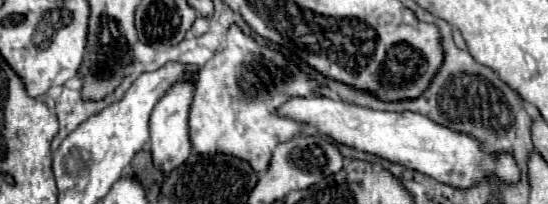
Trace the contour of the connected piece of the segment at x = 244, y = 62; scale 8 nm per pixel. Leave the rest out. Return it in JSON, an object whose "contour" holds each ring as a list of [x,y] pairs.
{"contour":[[[237,24],[227,32],[225,48],[207,60],[199,70],[197,90],[189,112],[189,136],[199,154],[223,152],[247,160],[253,170],[267,172],[273,148],[303,132],[307,124],[275,116],[275,112],[291,98],[323,96],[323,84],[307,76],[297,64],[245,36]]]}

